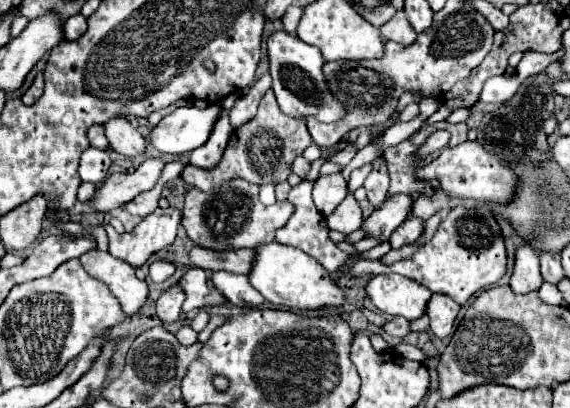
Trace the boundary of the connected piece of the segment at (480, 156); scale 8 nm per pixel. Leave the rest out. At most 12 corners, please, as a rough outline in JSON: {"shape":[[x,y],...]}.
{"shape":[[479,142],[417,168],[447,194],[505,204],[513,170]]}

